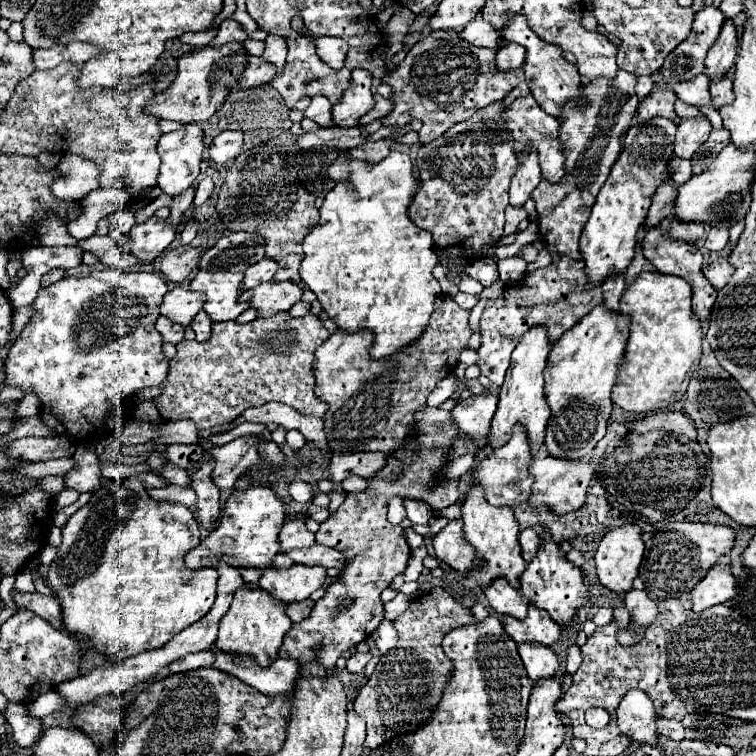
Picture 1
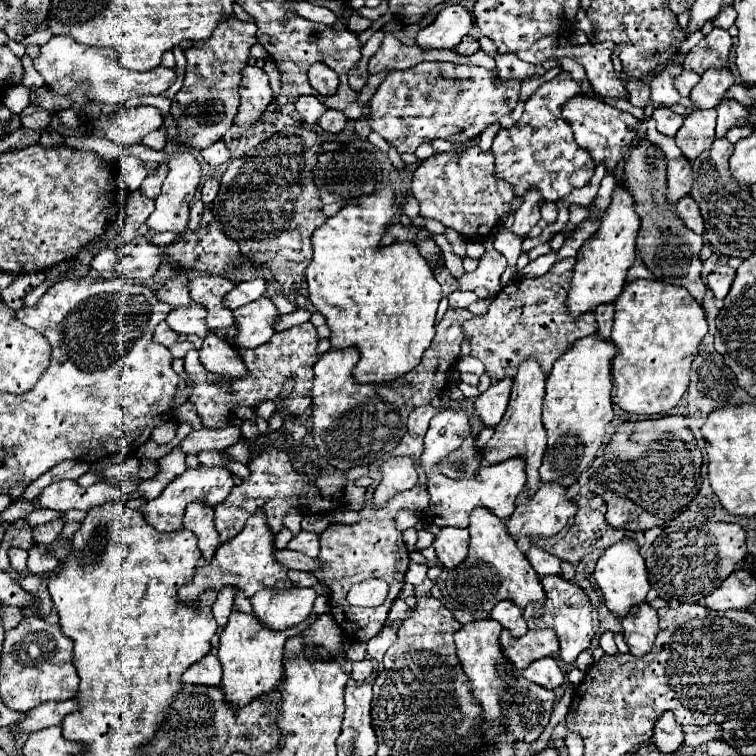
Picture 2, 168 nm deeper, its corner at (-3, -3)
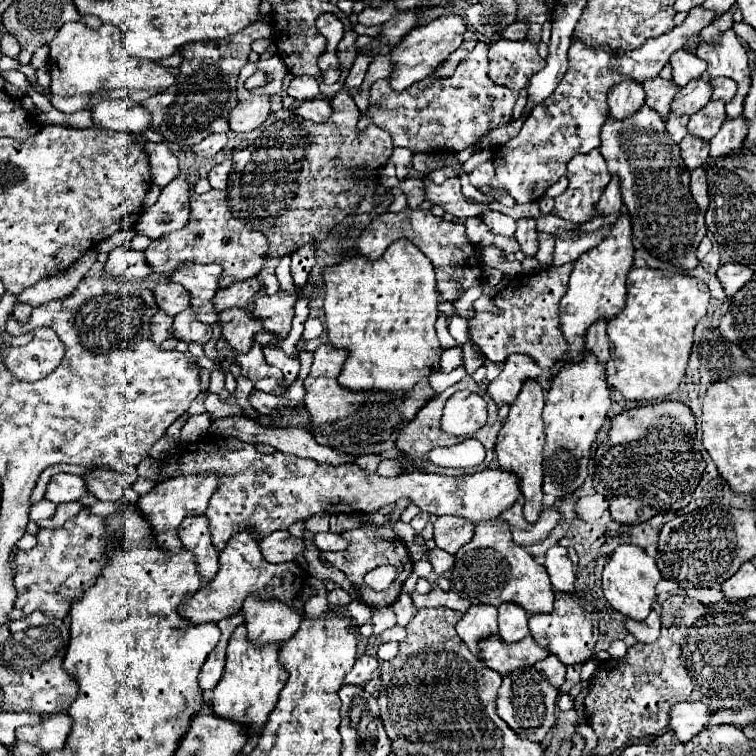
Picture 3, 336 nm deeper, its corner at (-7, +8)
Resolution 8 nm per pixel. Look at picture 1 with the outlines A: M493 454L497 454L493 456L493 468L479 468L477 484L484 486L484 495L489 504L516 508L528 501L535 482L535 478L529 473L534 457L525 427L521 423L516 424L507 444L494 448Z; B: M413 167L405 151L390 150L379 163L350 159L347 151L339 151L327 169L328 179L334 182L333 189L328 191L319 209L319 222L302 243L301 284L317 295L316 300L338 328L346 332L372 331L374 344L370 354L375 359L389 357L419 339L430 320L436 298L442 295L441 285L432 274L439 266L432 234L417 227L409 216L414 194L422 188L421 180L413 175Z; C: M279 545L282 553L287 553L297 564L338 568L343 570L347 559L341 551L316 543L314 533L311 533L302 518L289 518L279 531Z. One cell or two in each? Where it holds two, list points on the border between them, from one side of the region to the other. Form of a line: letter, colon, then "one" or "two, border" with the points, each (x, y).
A: one
B: one
C: two, border (316, 543), (306, 547), (289, 549), (285, 552)

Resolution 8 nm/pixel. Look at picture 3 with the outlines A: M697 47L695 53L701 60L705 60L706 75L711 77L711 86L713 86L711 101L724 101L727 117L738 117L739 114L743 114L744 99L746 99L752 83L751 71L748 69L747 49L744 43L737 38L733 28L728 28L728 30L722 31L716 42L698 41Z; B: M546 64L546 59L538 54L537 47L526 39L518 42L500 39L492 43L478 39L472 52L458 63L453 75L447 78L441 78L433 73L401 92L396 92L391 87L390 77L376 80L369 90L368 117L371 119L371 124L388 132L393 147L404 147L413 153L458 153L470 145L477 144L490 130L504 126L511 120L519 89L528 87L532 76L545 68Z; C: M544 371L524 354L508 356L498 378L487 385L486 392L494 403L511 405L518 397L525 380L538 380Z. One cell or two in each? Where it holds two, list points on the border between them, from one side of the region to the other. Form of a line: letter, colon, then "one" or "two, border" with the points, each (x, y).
A: two, border (711, 77), (727, 76), (736, 82), (735, 96), (725, 103)
B: two, border (489, 43), (489, 76), (497, 83), (518, 89)
C: one

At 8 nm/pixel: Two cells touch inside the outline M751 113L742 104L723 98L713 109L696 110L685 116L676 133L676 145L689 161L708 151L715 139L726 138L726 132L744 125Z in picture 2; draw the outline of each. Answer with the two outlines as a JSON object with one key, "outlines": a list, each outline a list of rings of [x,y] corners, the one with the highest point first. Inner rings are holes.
{"outlines":[[[[723,98],[715,108],[717,124],[715,139],[726,138],[726,132],[733,127],[744,125],[751,113],[742,104]]],[[[715,108],[696,110],[685,116],[682,127],[676,133],[675,143],[689,161],[694,162],[712,147],[716,124]]]]}

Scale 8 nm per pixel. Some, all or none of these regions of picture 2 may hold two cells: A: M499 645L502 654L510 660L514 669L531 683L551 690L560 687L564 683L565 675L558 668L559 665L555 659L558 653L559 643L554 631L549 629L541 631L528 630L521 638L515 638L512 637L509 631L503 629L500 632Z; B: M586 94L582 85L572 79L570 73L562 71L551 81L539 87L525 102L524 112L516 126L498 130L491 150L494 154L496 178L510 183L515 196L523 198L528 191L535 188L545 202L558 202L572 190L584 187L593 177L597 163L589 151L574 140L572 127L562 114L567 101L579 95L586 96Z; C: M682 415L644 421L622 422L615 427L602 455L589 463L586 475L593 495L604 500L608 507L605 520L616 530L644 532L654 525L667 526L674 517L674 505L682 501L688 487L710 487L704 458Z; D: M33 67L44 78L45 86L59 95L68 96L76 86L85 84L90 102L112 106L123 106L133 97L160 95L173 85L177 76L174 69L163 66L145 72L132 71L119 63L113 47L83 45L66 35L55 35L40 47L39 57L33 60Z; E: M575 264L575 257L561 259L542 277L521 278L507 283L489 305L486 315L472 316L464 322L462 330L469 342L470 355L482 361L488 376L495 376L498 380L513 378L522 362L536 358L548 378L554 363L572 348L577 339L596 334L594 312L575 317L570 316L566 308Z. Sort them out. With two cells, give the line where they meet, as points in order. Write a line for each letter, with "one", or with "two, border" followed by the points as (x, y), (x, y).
A: two, border (555, 657), (546, 656), (533, 660), (520, 672)
B: one
C: one
D: one
E: one

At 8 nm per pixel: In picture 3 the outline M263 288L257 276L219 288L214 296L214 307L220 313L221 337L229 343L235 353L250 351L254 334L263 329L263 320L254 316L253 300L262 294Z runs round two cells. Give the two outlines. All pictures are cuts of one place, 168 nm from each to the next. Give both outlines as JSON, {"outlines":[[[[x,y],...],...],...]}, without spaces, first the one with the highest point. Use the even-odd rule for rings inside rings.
{"outlines":[[[[257,276],[219,288],[214,296],[214,307],[219,313],[227,308],[248,308],[253,300],[262,294],[263,288]]],[[[227,308],[220,312],[219,320],[222,325],[221,337],[229,343],[235,353],[250,351],[254,342],[254,334],[263,329],[263,320],[254,316],[252,308]]]]}

